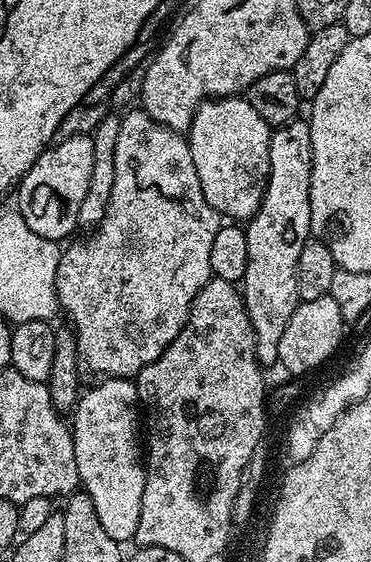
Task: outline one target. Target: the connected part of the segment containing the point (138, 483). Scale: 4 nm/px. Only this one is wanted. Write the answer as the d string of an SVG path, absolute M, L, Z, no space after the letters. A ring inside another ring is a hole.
M134 379L106 380L104 384L95 384L82 393L73 409L75 424L75 457L79 471L79 483L82 491L93 498L93 506L97 510L97 518L109 534L109 538L120 542L134 541L137 522L141 522L141 494L145 490L145 448L141 443L141 405L139 391L135 388Z

